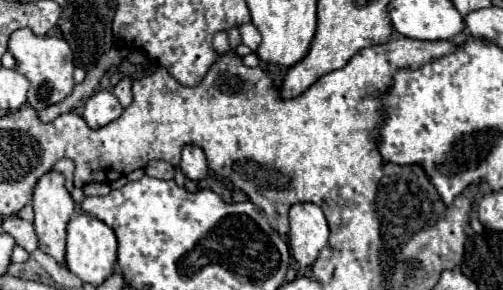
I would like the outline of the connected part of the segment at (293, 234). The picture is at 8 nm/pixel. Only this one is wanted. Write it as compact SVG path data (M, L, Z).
M314 203L290 207L290 249L302 267L310 267L328 241L328 223L322 209Z

